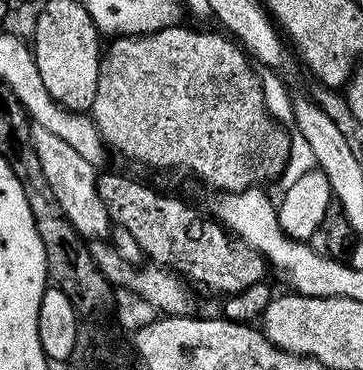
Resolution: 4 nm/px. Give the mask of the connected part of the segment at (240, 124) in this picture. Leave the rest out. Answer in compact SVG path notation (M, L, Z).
M172 24L163 30L155 30L152 34L116 37L112 41L115 43L102 51L100 72L97 77L97 96L93 99L89 117L94 120L95 127L99 129L104 143L110 149L112 146L117 153L124 154L129 161L136 162L139 166L152 166L155 170L171 170L174 166L184 166L185 169L192 170L205 185L216 186L216 191L219 192L250 190L256 184L263 184L266 178L278 179L284 171L292 139L283 131L286 129L277 124L266 110L260 71L252 64L239 42L232 40L226 33L214 34L211 30L190 30L187 26L179 25Z

